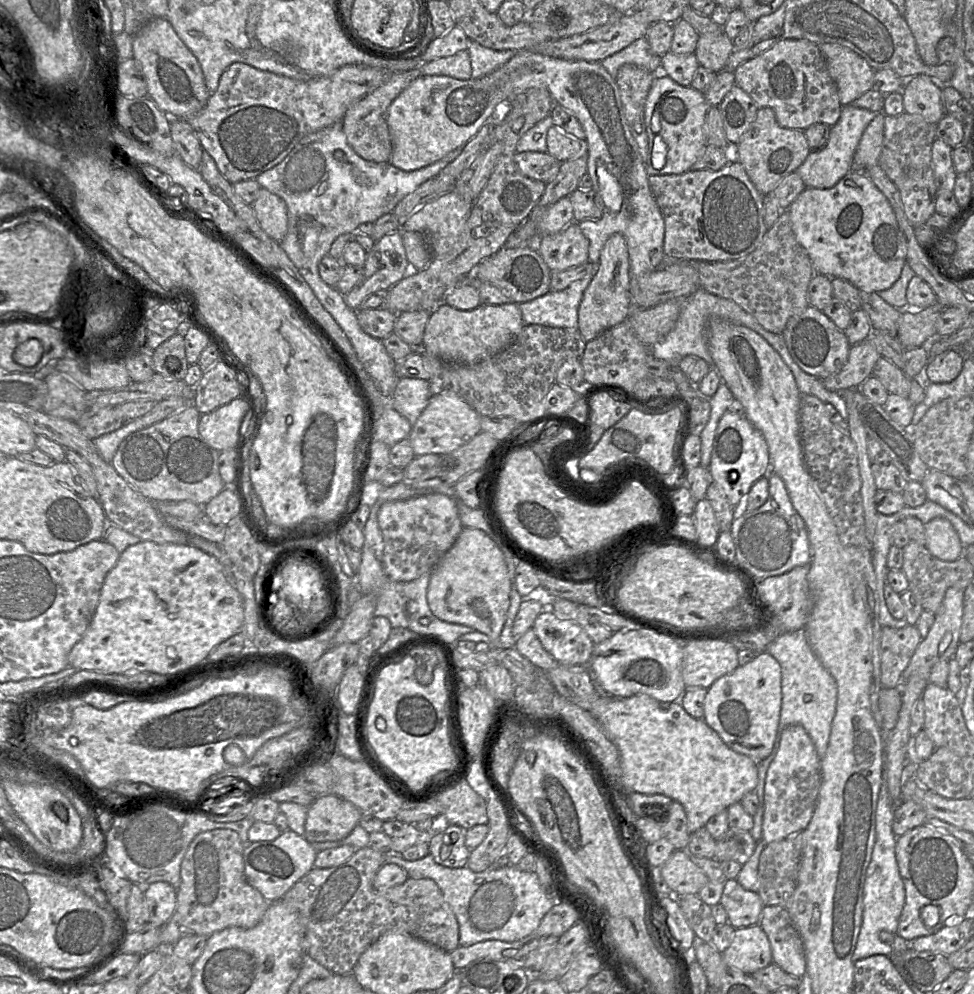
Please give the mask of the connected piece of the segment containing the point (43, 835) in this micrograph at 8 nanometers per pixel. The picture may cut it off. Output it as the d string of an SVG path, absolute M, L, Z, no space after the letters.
M1 779L7 800L38 840L55 851L75 849L82 839L82 821L71 802L54 785L26 785Z

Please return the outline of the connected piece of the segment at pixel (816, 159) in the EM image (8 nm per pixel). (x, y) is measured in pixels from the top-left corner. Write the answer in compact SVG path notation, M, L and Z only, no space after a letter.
M845 105L837 123L830 128L826 145L819 150L812 150L796 172L806 188L828 189L835 186L848 172L852 170L853 156L864 130L876 117L878 112Z

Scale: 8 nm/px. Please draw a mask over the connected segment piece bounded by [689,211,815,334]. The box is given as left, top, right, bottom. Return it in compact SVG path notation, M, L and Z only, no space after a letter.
M783 211L767 230L762 243L749 255L732 261L689 261L699 276L700 288L730 299L751 314L767 331L782 334L789 319L808 306L808 286L815 271L812 262L797 241L788 211Z

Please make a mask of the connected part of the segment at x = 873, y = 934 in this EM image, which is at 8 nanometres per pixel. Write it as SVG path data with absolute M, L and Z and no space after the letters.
M883 782L878 795L875 812L875 843L868 865L863 888L863 916L856 948L852 955L855 963L872 955L890 956L892 945L880 940L879 933L888 931L896 934L899 918L905 903L905 889L899 874L895 856L897 837L892 831L895 805L892 801L886 782Z

